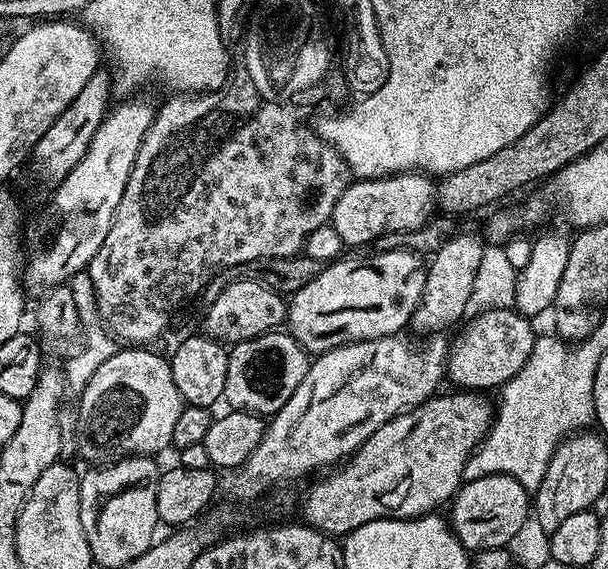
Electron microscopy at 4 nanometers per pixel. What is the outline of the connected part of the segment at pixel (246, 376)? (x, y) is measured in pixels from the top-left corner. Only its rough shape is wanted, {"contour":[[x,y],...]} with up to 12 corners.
{"contour":[[242,340],[229,351],[229,409],[267,416],[308,378],[308,358]]}

